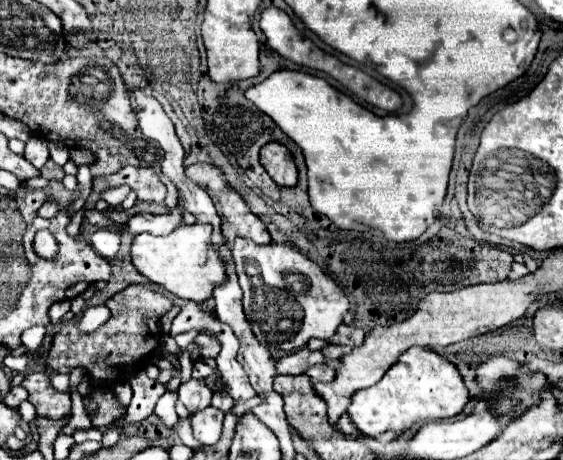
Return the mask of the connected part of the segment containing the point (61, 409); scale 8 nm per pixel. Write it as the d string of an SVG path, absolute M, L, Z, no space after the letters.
M46 372L28 374L26 380L22 382L22 386L28 390L28 394L30 394L28 400L34 404L34 408L40 416L58 420L70 412L70 406L72 406L70 394L58 392L56 388L52 388L52 382Z

